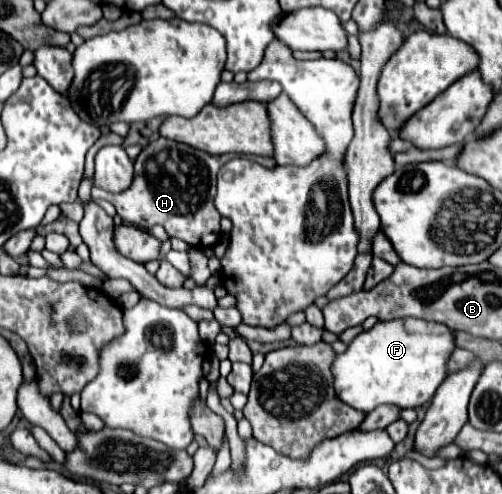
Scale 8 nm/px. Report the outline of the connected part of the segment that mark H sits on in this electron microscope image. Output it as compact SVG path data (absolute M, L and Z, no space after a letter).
M160 137L144 147L134 161L134 183L128 191L114 195L94 187L92 199L110 201L128 225L138 229L162 225L170 237L178 237L192 247L212 247L220 237L220 213L214 207L218 169L218 157Z

